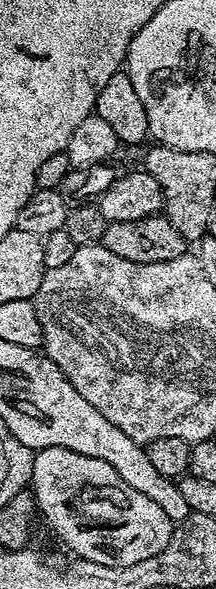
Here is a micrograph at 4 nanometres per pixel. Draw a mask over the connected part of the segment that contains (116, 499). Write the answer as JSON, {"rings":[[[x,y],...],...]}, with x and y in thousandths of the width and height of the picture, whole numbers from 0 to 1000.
{"rings":[[[287,759],[181,764],[148,779],[139,829],[167,839],[181,876],[222,883],[227,895],[338,932],[329,937],[347,944],[440,949],[509,963],[602,963],[602,956],[639,956],[639,949],[731,942],[731,935],[769,929],[778,907],[806,891],[713,847],[676,847],[657,834],[620,834],[602,820],[565,820],[565,806],[546,806],[509,786],[417,779],[417,772],[361,772],[361,766]]]}

